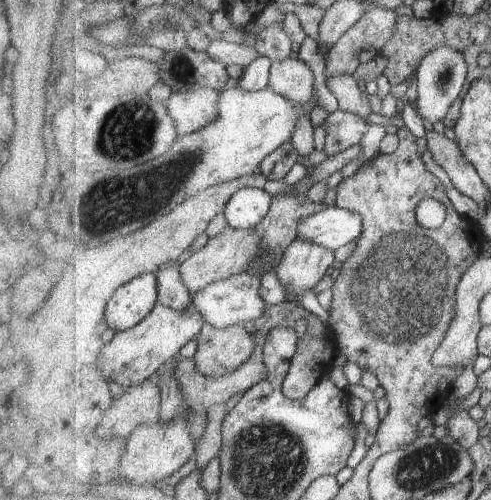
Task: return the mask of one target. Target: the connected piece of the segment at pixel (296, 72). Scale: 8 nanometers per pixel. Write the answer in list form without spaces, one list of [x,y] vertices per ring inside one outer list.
[[[299,59],[274,61],[269,86],[298,107],[308,107],[314,101],[314,73]]]

